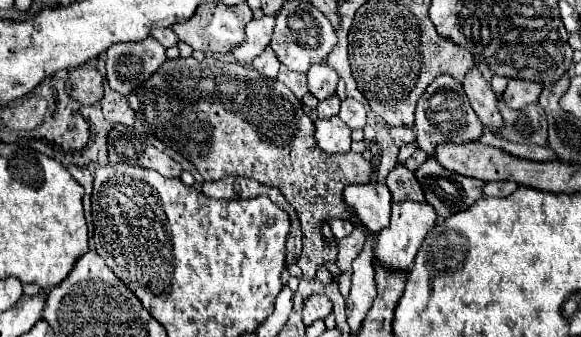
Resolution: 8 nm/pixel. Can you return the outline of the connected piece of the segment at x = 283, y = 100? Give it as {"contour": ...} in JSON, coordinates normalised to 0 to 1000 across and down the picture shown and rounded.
{"contour":[[[363,163],[353,187],[343,187],[332,169],[287,175],[270,217],[219,294],[250,389],[329,478],[353,537],[373,537],[394,519],[435,525],[453,549],[477,555],[491,579],[491,591],[508,614],[522,680],[522,745],[511,769],[522,828],[539,828],[549,792],[580,774],[580,721],[559,709],[552,674],[566,650],[583,644],[601,656],[611,638],[611,626],[590,591],[590,561],[601,543],[632,543],[639,531],[639,484],[608,448],[590,460],[566,460],[552,448],[539,412],[539,359],[522,335],[518,306],[501,264],[480,240],[456,240],[425,193]]]}

